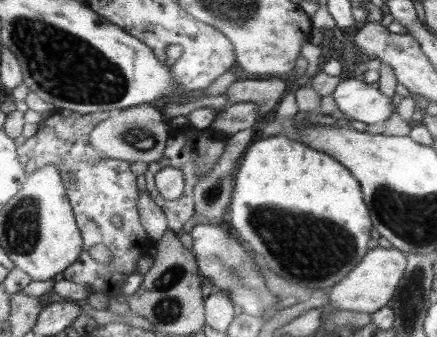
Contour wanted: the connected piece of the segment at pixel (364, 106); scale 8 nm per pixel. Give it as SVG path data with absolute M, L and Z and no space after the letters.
M344 75L332 96L340 112L366 125L385 122L388 117L392 117L391 98L380 92L378 87L374 88L373 84L362 81L360 77Z

